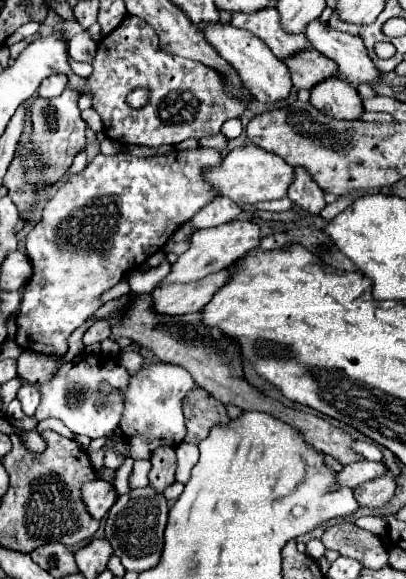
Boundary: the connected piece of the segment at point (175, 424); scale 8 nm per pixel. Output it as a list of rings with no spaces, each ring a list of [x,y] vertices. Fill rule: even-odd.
[[[159,361],[143,365],[135,375],[131,375],[131,381],[123,391],[125,411],[119,421],[119,429],[123,433],[123,439],[129,445],[131,459],[151,459],[153,451],[159,445],[183,441],[185,421],[183,421],[181,399],[193,387],[195,387],[195,381],[183,367],[165,365]]]

